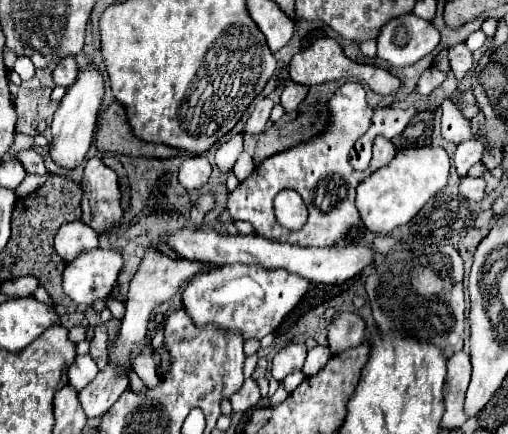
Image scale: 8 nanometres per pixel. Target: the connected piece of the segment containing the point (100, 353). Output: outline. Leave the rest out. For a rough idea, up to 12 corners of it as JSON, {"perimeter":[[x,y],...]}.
{"perimeter":[[95,326],[91,358],[101,370],[107,366],[107,328]]}

